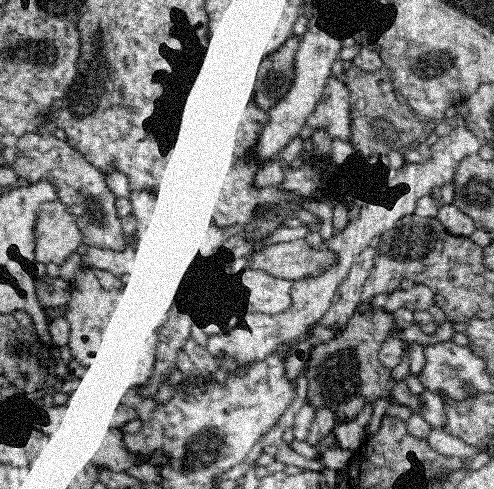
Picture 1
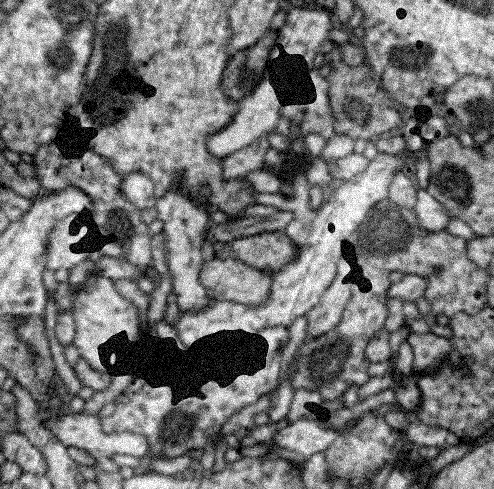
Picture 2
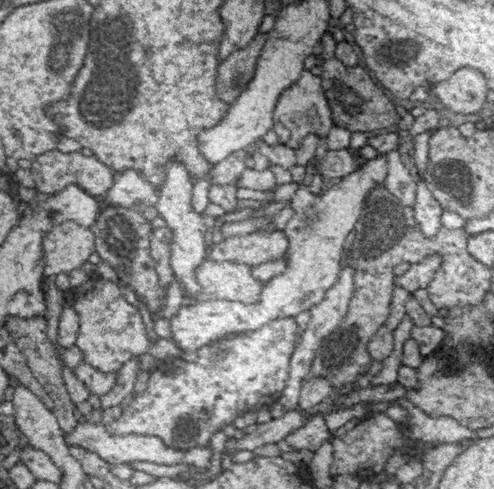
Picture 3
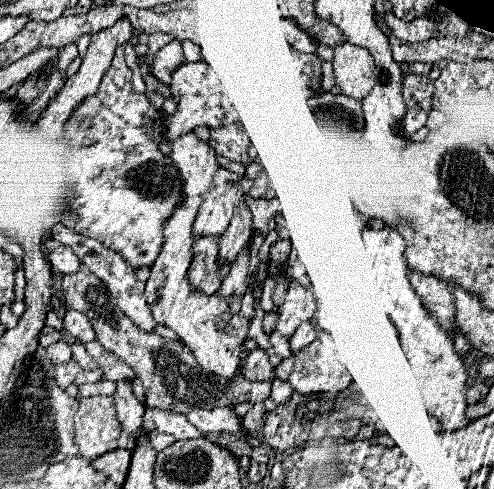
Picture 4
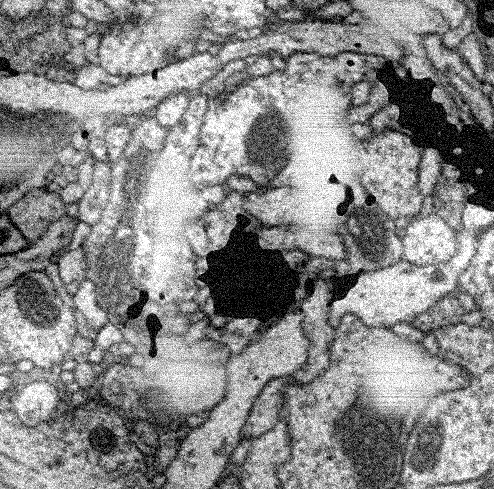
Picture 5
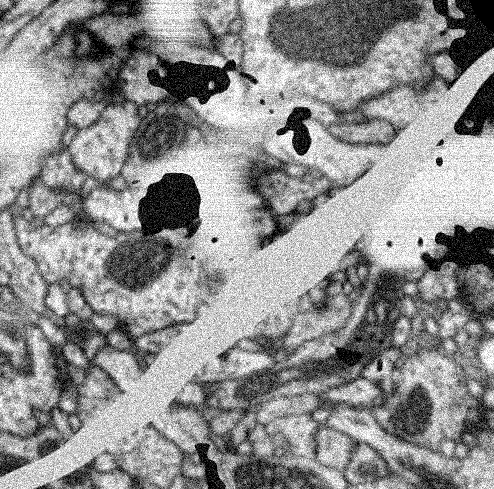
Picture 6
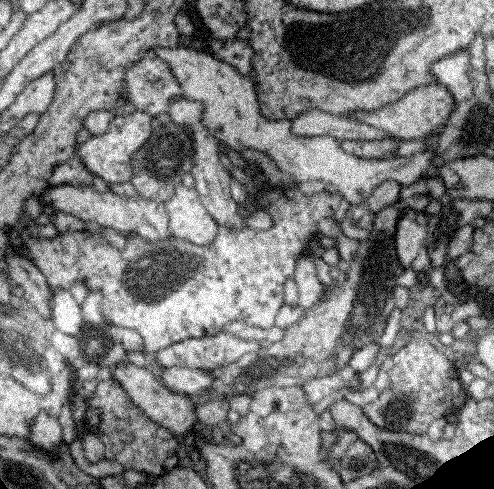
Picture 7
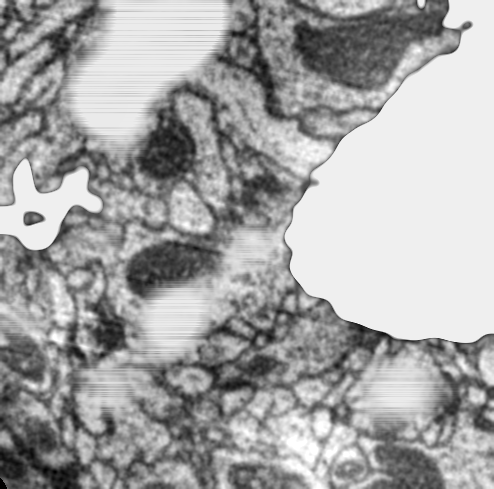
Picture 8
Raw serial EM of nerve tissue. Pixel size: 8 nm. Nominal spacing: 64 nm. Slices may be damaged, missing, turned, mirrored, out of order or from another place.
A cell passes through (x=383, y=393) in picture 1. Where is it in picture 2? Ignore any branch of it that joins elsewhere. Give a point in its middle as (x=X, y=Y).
(x=389, y=239)

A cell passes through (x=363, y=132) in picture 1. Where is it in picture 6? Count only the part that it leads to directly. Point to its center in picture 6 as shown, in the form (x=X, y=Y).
(x=437, y=282)

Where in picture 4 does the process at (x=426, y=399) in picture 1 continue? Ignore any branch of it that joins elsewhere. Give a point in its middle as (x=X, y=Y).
(x=45, y=336)

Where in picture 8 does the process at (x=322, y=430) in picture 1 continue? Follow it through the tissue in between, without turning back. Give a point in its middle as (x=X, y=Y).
(x=192, y=381)

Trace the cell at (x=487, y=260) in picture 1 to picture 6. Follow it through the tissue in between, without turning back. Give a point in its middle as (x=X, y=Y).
(x=367, y=464)

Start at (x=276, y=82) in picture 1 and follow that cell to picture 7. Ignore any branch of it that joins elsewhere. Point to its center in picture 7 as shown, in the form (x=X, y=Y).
(x=383, y=148)

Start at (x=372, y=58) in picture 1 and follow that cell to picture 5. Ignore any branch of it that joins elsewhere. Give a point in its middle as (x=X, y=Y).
(x=144, y=429)

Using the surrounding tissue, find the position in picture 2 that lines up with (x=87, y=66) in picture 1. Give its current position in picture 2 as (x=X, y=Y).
(x=102, y=73)

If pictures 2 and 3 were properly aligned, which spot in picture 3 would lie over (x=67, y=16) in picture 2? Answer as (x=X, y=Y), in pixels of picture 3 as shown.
(x=59, y=23)

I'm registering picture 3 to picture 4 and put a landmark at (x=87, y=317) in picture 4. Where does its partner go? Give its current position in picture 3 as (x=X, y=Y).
(x=368, y=343)

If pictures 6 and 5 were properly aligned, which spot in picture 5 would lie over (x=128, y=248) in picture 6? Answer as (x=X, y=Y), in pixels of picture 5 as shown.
(x=285, y=143)

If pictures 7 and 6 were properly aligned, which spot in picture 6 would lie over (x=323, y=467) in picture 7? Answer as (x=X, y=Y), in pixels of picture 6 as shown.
(x=327, y=470)

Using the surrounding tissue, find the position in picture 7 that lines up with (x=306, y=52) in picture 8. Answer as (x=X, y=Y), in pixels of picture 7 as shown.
(x=299, y=50)

